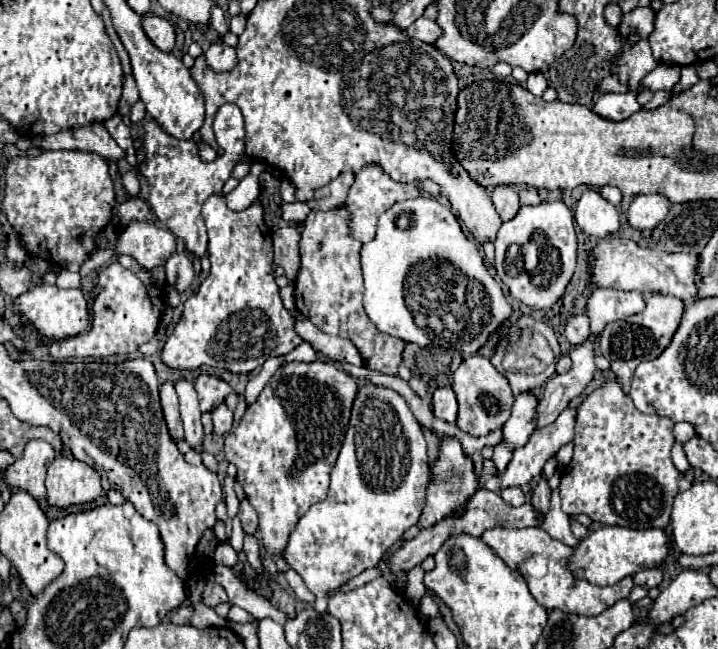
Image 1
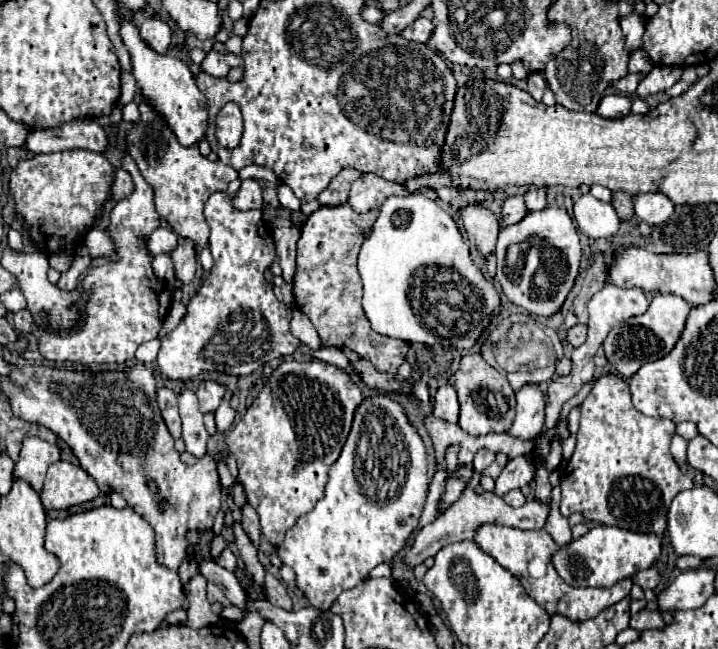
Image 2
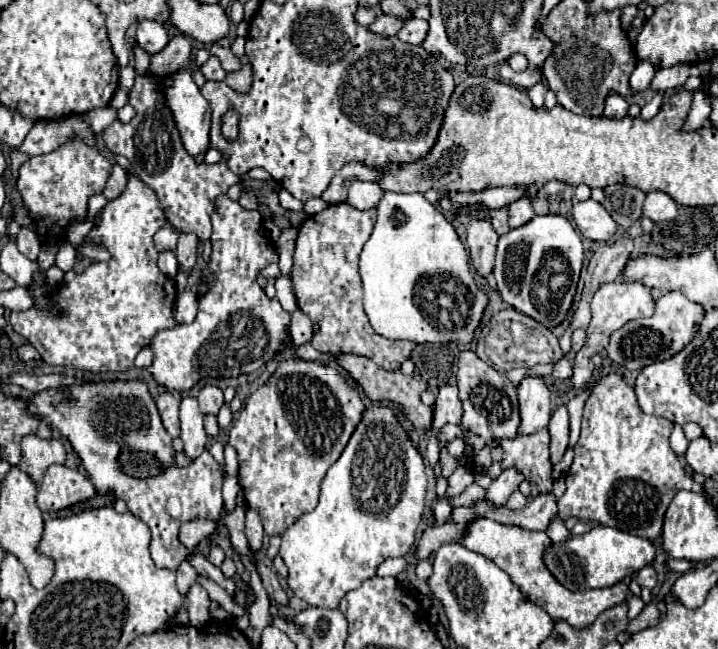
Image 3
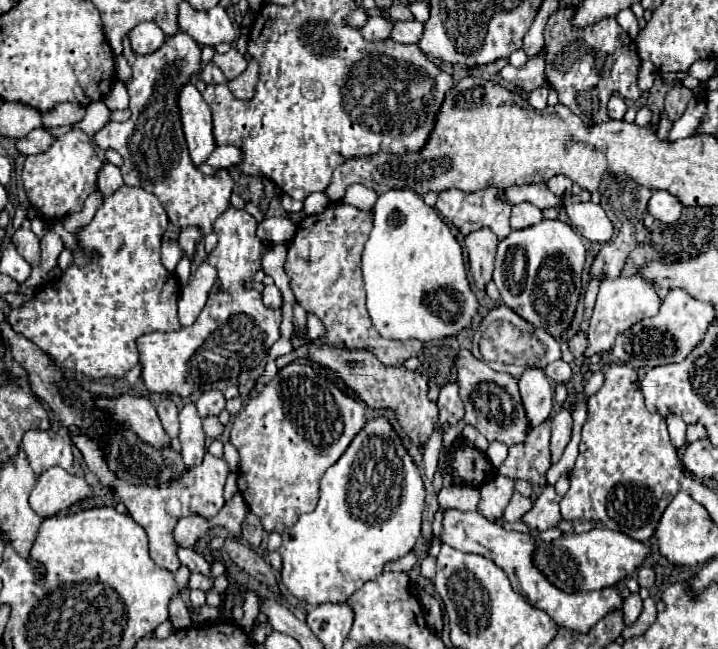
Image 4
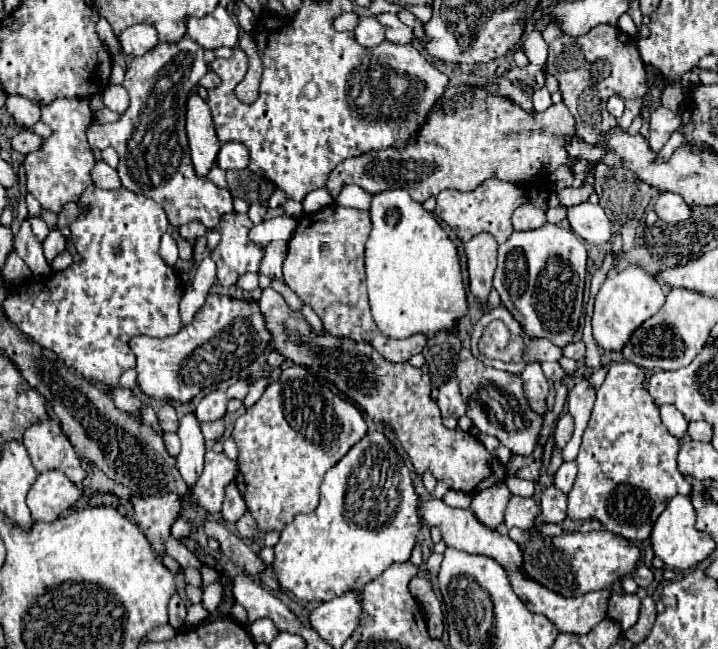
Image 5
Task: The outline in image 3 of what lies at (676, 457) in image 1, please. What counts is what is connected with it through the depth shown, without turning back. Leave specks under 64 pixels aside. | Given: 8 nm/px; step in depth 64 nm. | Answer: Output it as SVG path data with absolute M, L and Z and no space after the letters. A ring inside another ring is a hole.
M674 422L672 436L670 436L670 446L672 446L672 450L674 450L678 456L682 456L682 454L686 452L686 448L688 448L688 440L686 440L686 436L684 436L682 424L678 424L678 422Z

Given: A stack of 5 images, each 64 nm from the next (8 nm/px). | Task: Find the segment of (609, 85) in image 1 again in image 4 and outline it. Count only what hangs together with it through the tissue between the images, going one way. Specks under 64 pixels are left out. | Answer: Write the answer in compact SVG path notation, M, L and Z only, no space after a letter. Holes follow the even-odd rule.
M642 62L640 66L640 72L638 72L638 86L640 90L650 90L652 88L652 82L654 82L654 76L656 76L656 68L652 68L652 64L648 62Z

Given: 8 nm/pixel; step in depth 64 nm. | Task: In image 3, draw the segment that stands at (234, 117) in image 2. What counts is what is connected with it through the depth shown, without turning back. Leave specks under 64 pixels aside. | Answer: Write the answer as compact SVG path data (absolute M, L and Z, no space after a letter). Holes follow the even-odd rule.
M229 110L222 119L222 135L228 140L234 140L236 132L238 132L236 110Z

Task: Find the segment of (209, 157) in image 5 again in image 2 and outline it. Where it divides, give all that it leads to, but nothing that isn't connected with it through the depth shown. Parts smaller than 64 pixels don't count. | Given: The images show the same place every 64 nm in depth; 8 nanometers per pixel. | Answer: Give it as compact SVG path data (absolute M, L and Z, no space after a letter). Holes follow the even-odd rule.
M126 18L122 22L122 40L132 56L132 74L138 82L140 92L144 92L144 96L148 96L148 100L152 100L152 106L164 114L164 118L168 120L168 124L172 124L172 130L176 132L176 138L180 140L182 146L194 146L200 144L206 136L206 126L208 126L208 104L204 100L204 94L198 90L196 80L192 76L192 72L188 70L188 66L168 54L156 54L152 52L152 48L148 48L138 34L138 28L132 24L130 18Z

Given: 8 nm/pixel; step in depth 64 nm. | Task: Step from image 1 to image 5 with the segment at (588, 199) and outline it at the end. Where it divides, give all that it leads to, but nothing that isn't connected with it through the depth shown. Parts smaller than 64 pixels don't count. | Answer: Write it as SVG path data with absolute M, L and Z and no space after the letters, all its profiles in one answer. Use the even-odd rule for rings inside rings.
M582 202L568 208L568 222L572 230L592 246L602 246L610 240L610 220L598 204Z

